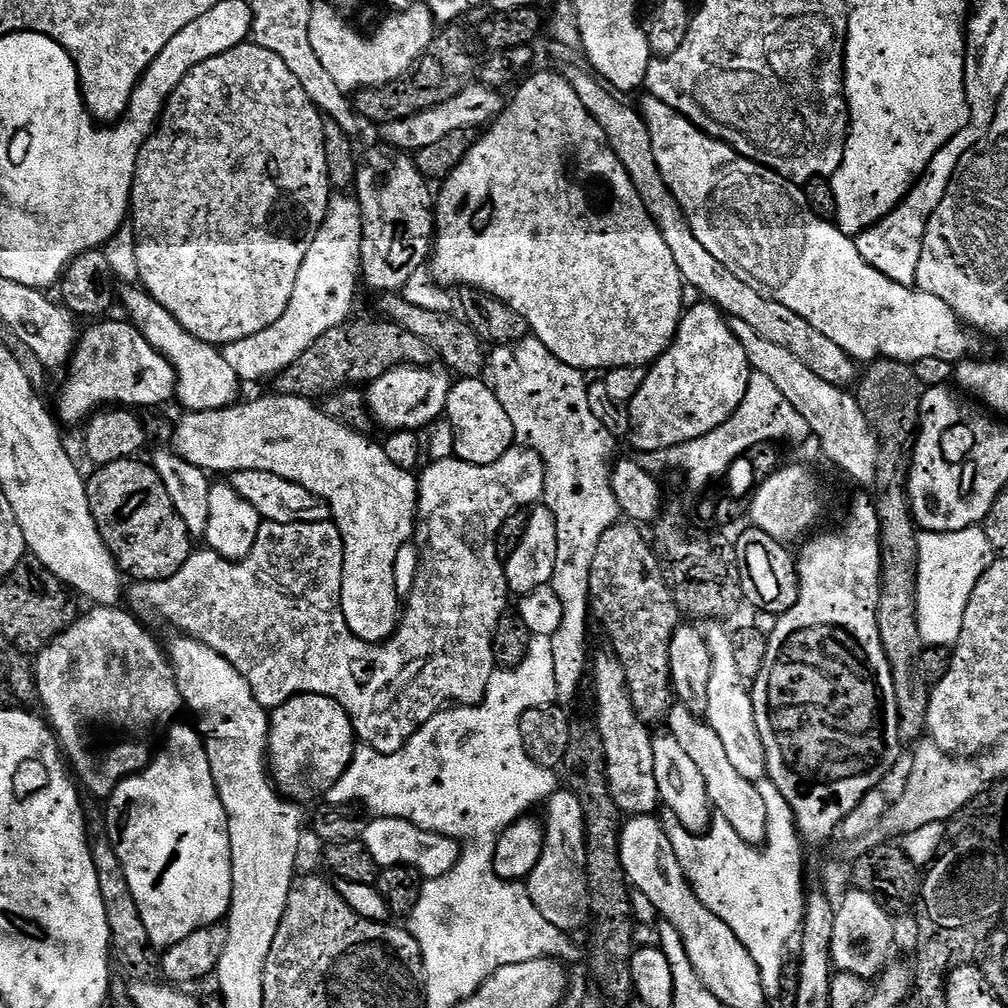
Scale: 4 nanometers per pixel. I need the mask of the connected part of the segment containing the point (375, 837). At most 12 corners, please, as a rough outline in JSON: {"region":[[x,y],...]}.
{"region":[[369,819],[362,843],[380,865],[425,878],[454,870],[459,840],[408,820]]}

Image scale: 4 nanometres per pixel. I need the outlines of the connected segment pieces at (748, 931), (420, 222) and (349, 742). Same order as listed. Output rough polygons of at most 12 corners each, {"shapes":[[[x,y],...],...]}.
{"shapes":[[[791,804],[759,845],[725,818],[682,866],[772,988],[804,923],[804,858]],[[379,146],[356,184],[362,278],[402,290],[434,252],[436,198]],[[293,696],[270,716],[275,763],[321,790],[358,747],[346,708]]]}

